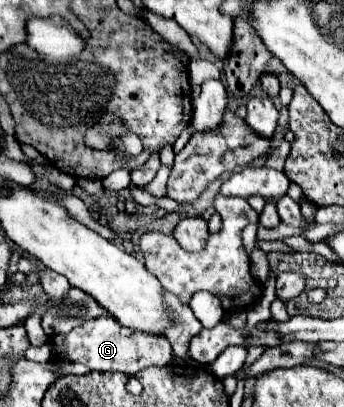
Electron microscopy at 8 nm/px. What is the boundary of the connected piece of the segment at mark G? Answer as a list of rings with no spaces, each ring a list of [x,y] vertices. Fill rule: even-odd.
[[[99,317],[85,321],[63,337],[63,361],[83,363],[91,371],[121,371],[125,375],[135,375],[145,367],[163,367],[173,361],[173,349],[163,335],[139,333],[119,325],[113,317]]]

